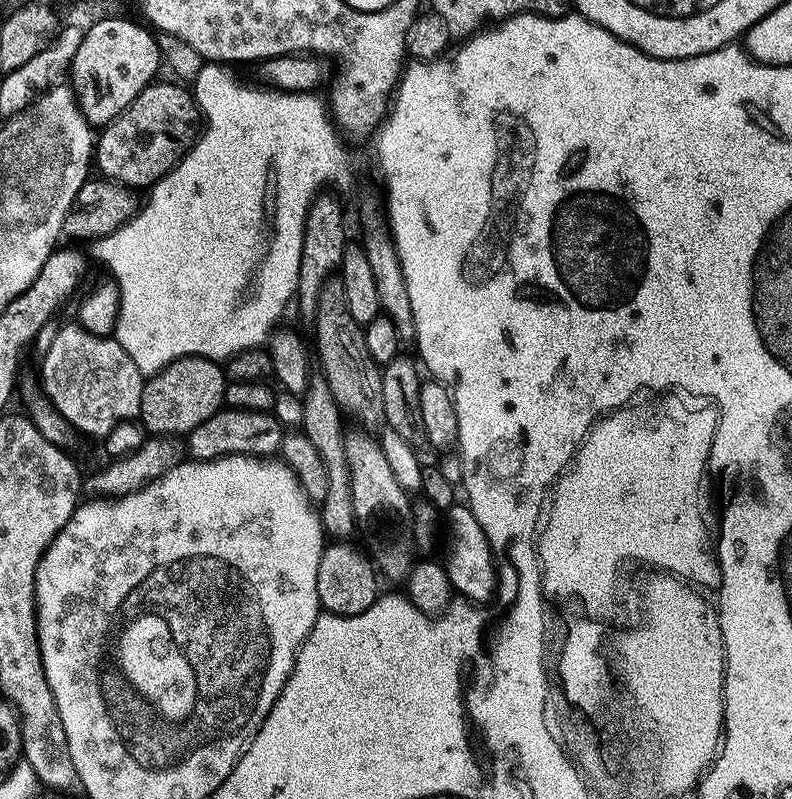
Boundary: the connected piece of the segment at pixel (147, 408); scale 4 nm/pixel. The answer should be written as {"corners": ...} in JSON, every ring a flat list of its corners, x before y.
{"corners":[[201,356,178,358,145,379,139,423,151,435,183,437,225,407,224,384,226,372,217,361]]}

